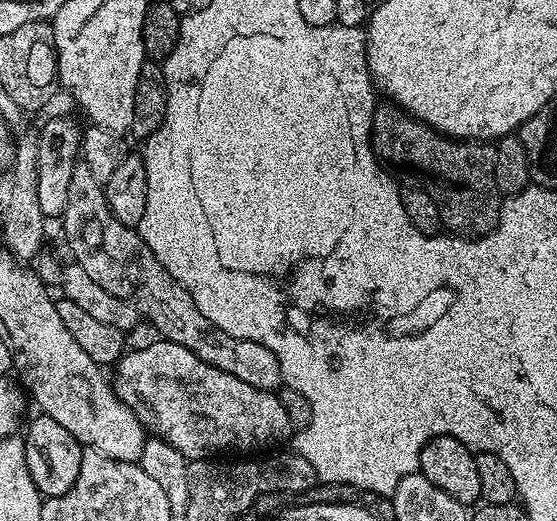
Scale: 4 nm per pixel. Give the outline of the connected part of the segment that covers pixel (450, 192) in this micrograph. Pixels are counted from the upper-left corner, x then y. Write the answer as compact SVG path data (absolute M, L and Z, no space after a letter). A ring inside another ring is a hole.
M392 104L378 105L373 111L373 133L371 145L379 155L380 161L389 164L393 161L397 166L406 166L411 173L417 174L419 186L426 190L431 200L435 200L435 208L439 208L441 225L448 233L459 238L482 238L497 226L501 218L503 195L495 184L495 152L496 145L492 141L478 142L464 138L446 138L437 130L431 129L425 122L412 118L408 112Z

